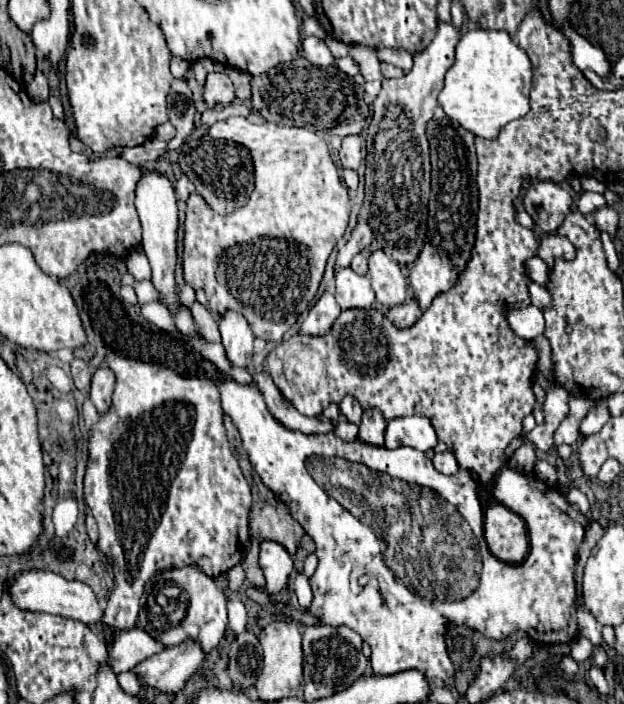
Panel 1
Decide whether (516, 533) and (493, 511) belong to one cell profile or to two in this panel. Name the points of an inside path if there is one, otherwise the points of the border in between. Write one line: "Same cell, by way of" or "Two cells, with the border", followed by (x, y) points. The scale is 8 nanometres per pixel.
Same cell, by way of (510, 528)

